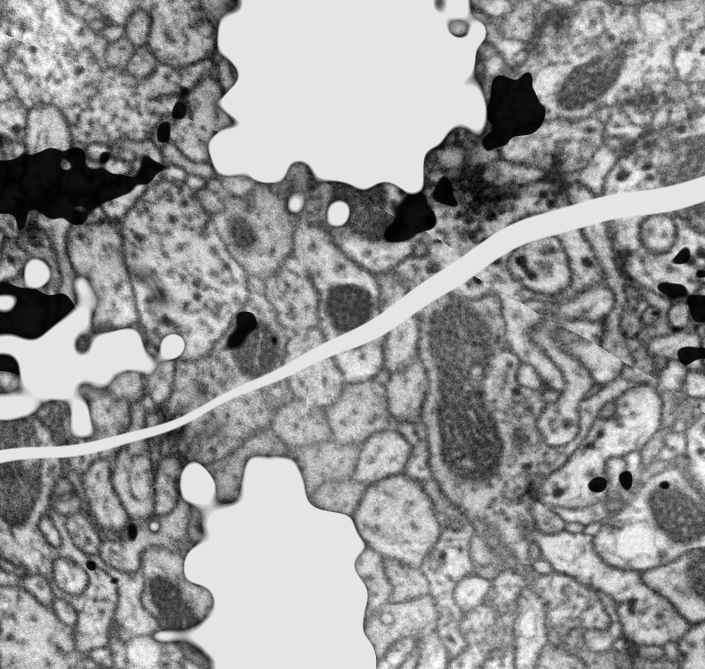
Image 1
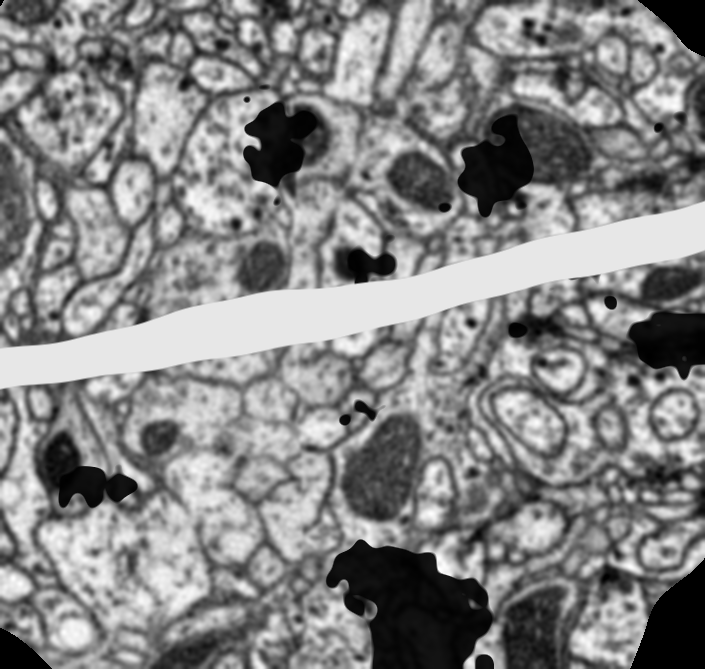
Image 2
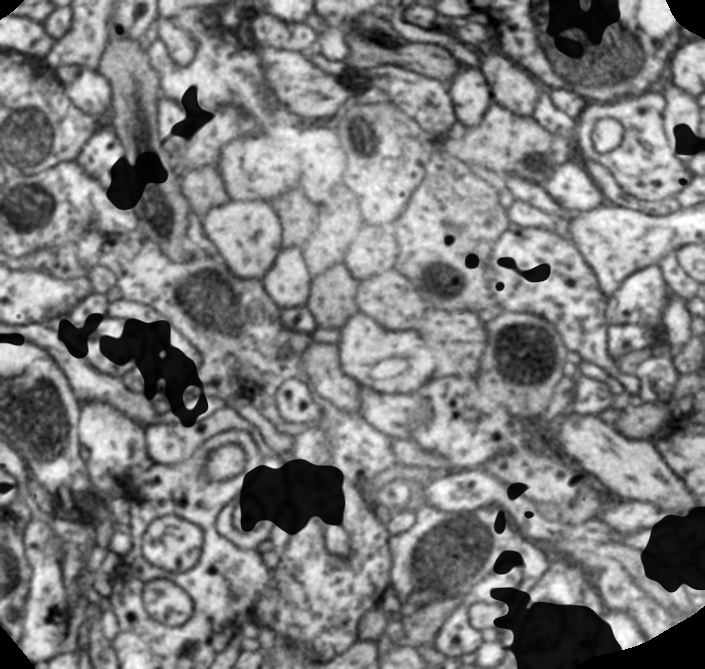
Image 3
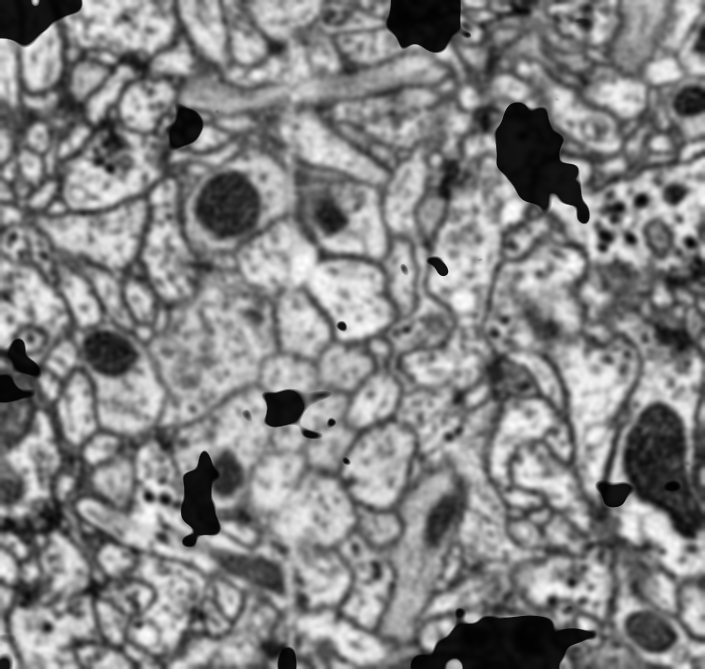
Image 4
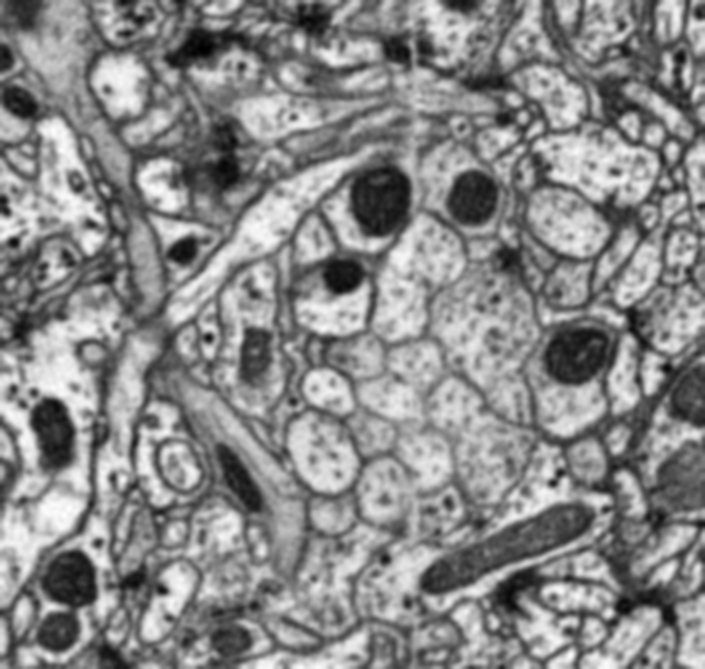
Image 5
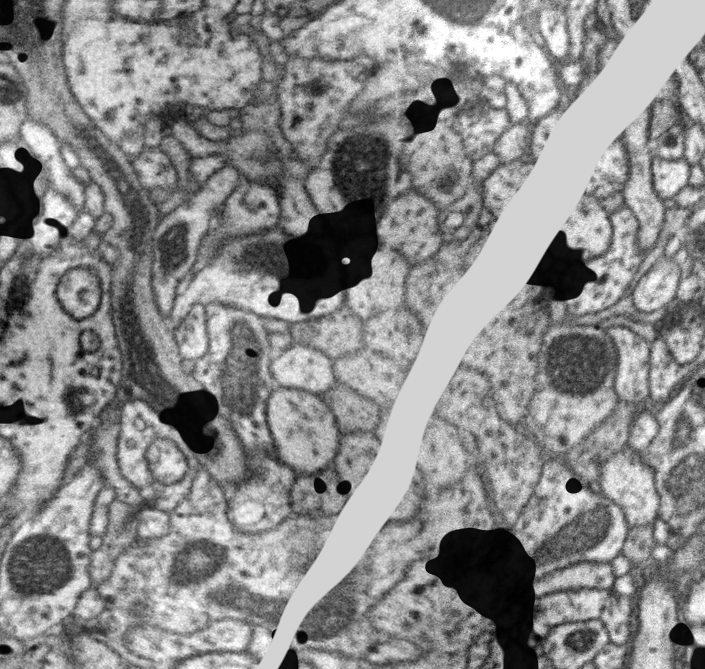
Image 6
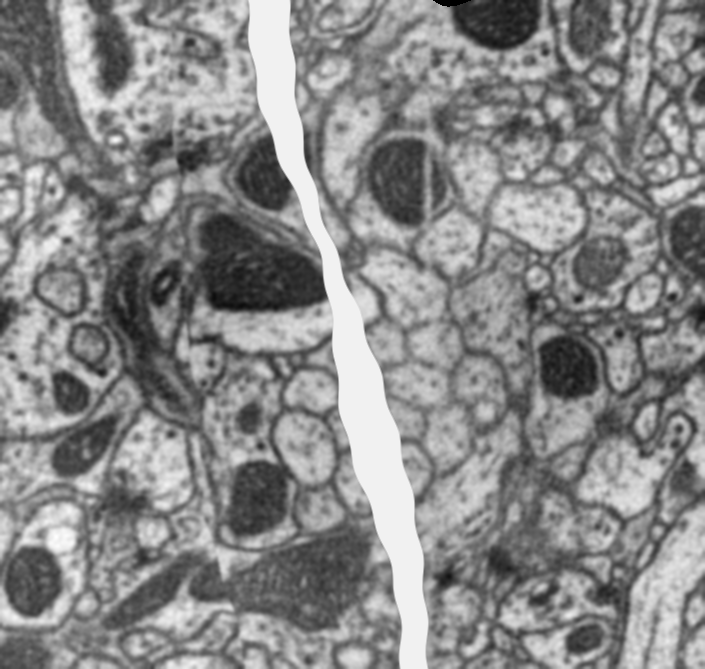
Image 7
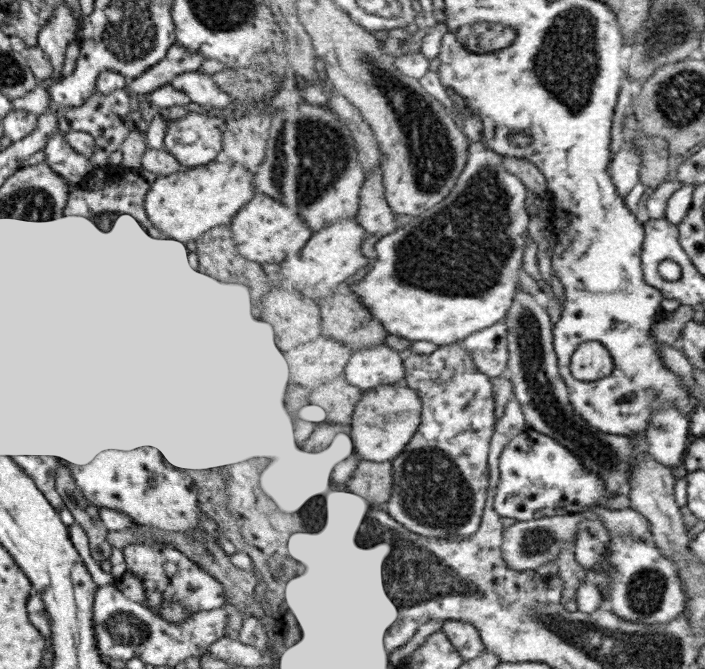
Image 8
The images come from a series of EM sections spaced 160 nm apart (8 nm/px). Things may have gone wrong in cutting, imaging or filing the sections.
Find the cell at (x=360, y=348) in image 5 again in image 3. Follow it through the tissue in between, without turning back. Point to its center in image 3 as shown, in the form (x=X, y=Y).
(x=329, y=302)

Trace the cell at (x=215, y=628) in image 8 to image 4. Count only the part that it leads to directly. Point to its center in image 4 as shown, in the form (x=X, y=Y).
(x=179, y=590)

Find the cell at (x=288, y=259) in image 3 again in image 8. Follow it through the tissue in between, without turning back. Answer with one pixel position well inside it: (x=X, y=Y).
(x=380, y=366)

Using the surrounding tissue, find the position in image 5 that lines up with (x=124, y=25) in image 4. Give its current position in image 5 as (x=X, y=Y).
(x=580, y=25)

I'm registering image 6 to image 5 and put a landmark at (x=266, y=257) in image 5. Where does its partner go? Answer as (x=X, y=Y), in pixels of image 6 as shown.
(x=246, y=245)

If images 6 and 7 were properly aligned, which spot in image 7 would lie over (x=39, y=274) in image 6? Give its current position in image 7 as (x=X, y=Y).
(x=21, y=274)

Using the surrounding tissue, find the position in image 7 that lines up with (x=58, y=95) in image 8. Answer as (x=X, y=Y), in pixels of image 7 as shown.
(x=664, y=105)

